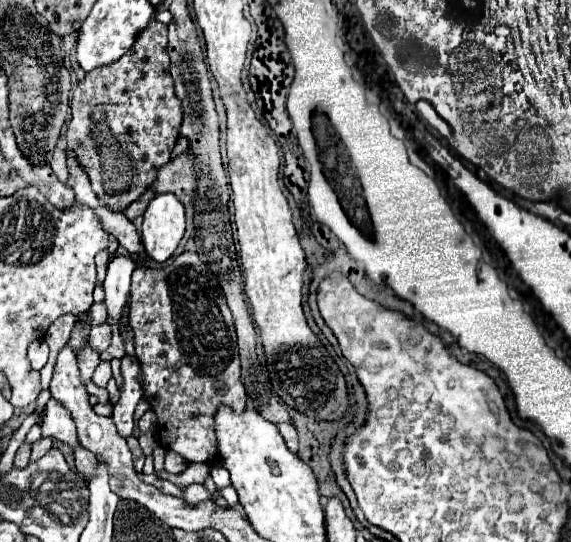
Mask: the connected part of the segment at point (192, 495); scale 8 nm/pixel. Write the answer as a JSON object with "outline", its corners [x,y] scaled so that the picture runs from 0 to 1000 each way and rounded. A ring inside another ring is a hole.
{"outline":[[[335,893],[317,900],[317,904],[320,904],[320,926],[327,926],[331,934],[345,934],[352,926],[370,923],[370,915],[366,915],[366,908],[359,904],[356,893]]]}

